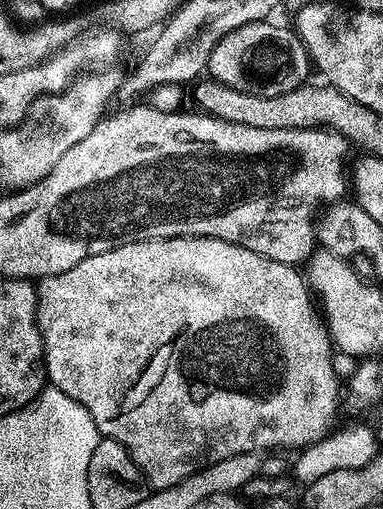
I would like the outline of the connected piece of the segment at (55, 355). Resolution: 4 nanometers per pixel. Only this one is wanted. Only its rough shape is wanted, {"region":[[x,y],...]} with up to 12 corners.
{"region":[[157,237],[37,282],[53,388],[154,491],[311,445],[307,278]]}

